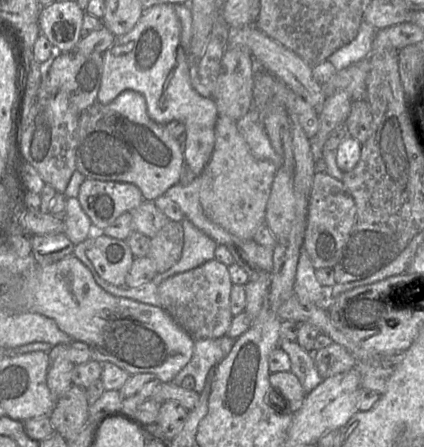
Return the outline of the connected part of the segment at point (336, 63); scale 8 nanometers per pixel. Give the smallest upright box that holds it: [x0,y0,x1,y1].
[328,22,376,70]

